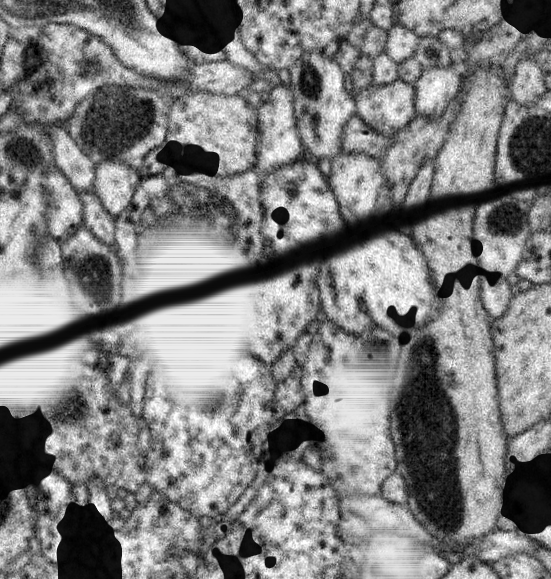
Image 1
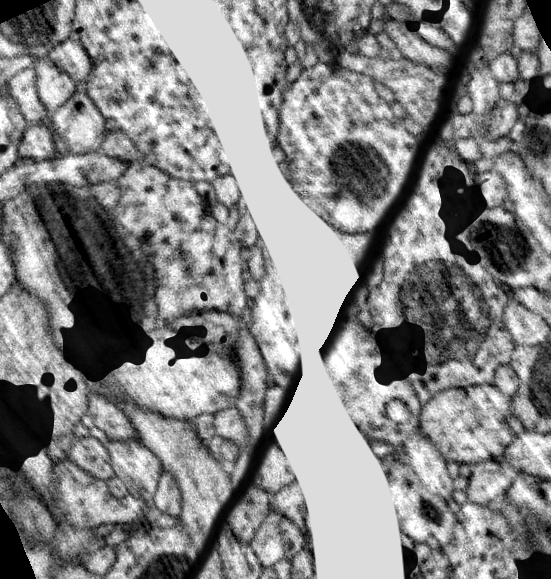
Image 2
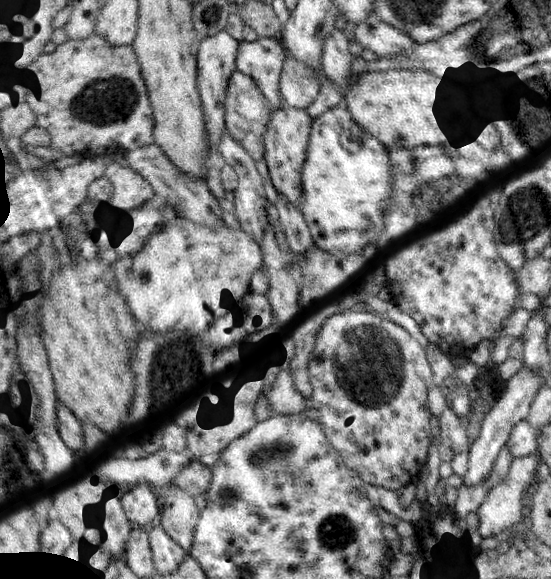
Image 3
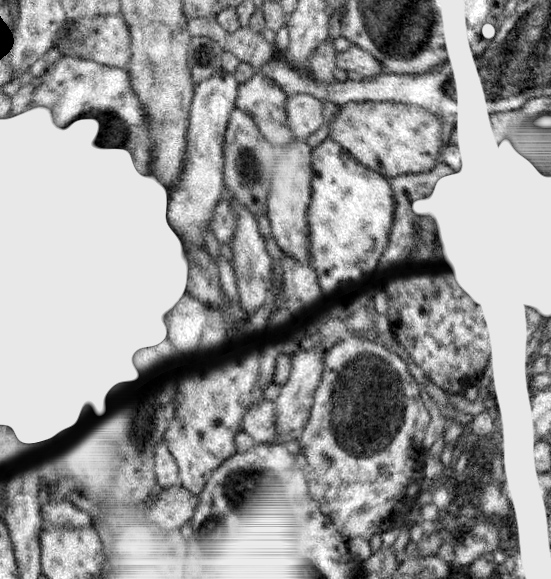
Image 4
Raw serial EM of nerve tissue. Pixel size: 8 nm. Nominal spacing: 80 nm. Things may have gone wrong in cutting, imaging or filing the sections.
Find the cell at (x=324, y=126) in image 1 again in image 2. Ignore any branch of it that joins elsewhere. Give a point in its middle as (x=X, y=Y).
(x=413, y=507)

